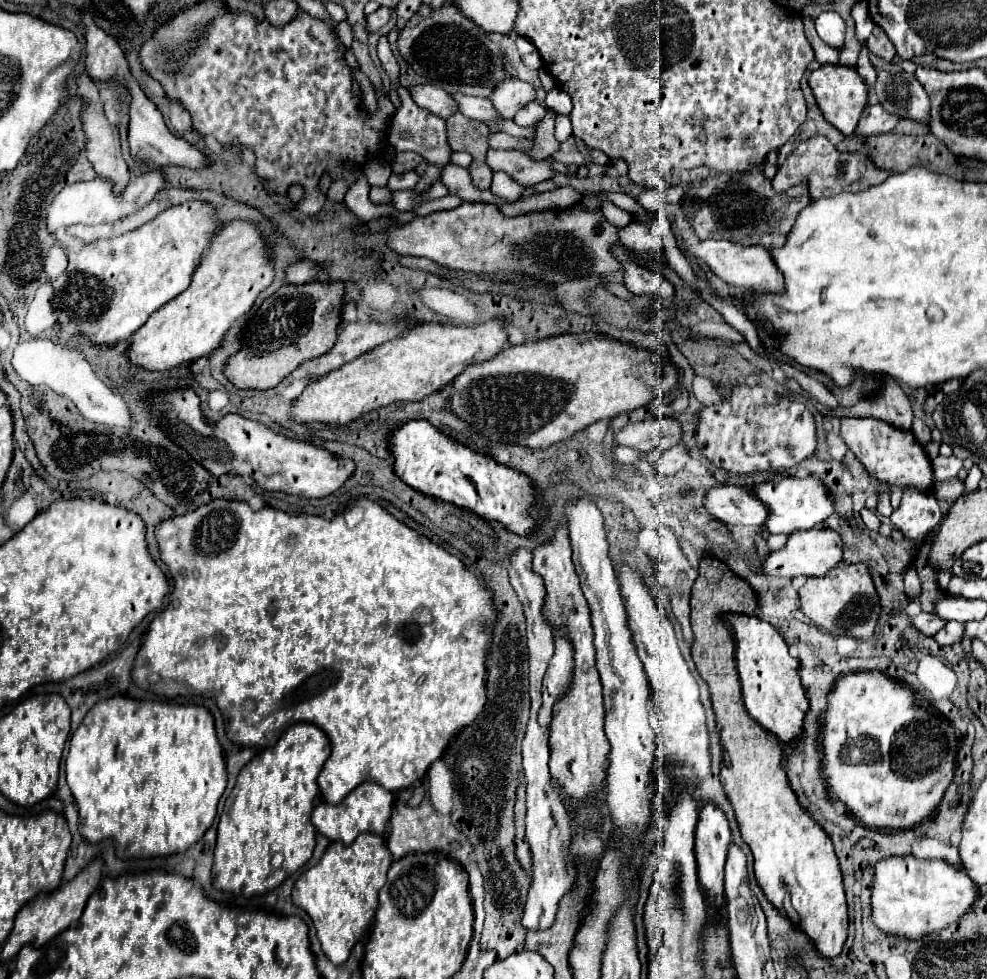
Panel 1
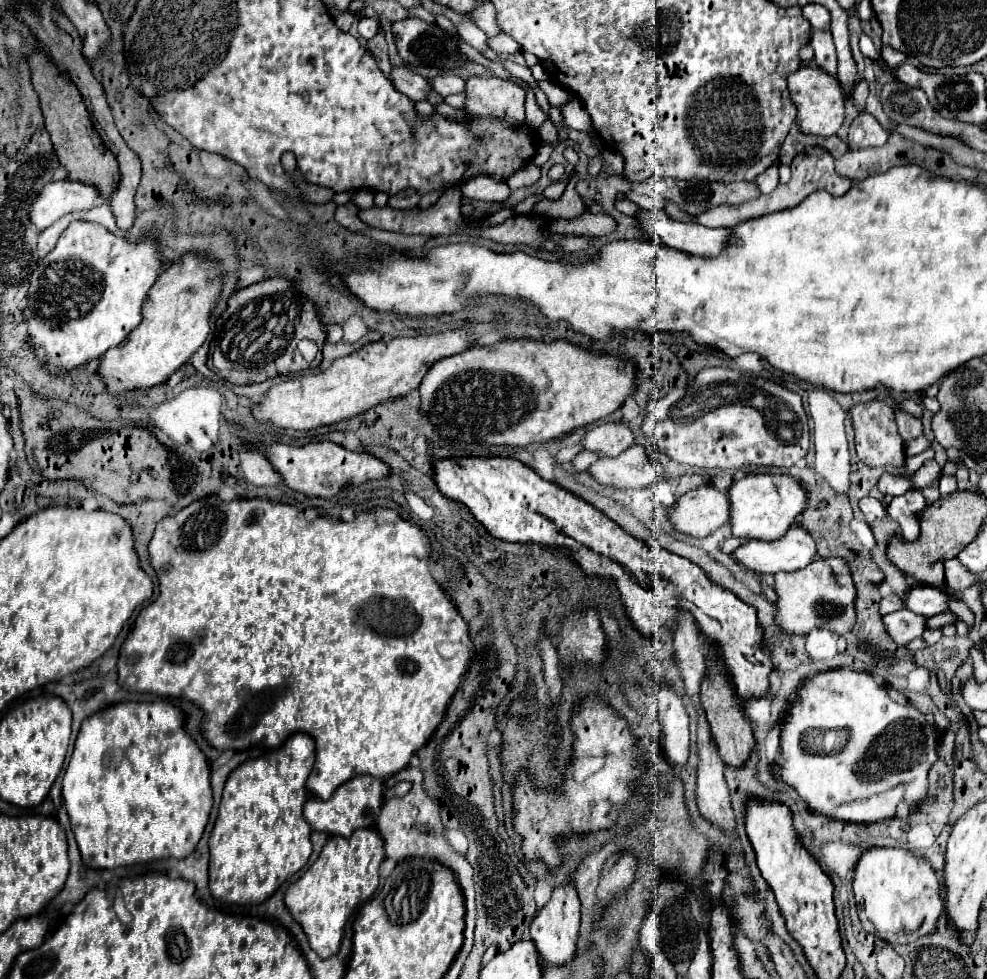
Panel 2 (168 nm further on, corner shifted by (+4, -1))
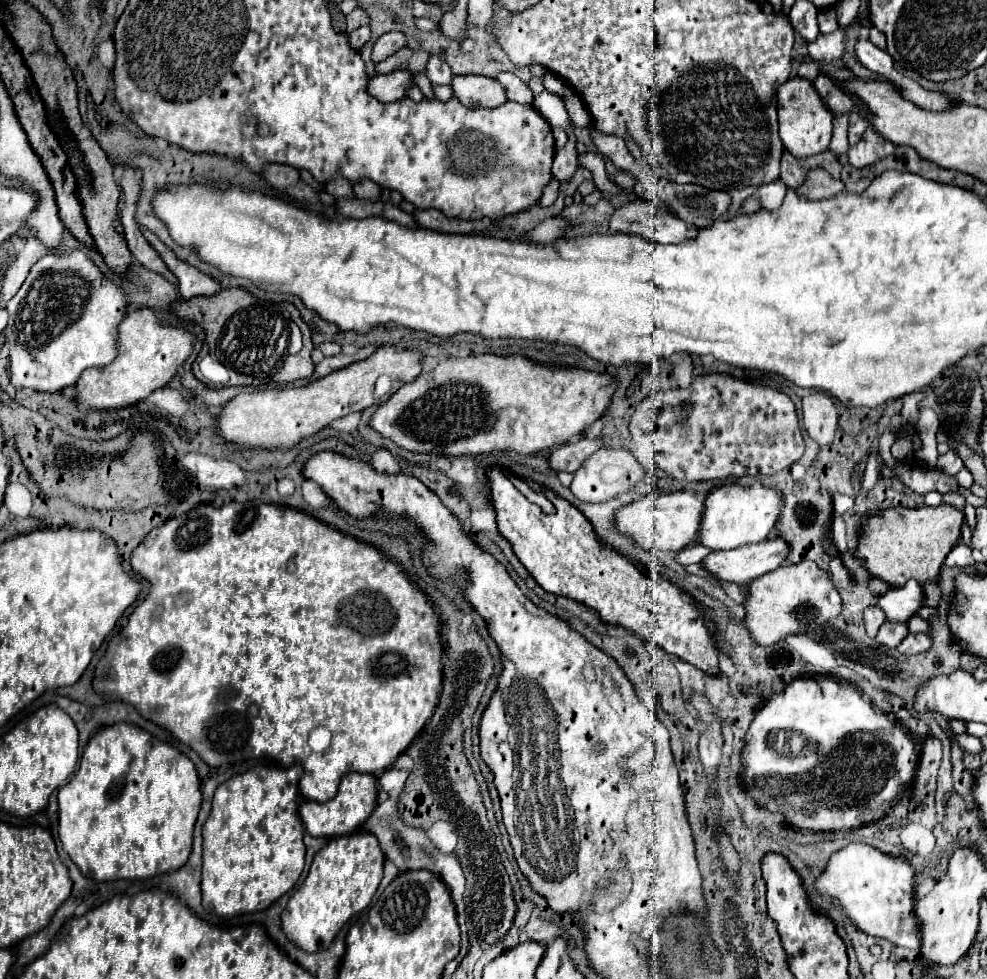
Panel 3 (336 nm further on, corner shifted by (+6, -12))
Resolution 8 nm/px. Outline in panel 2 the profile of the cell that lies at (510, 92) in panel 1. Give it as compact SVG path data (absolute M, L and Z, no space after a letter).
M468 77L466 109L472 115L498 115L520 125L524 121L526 91L500 77Z

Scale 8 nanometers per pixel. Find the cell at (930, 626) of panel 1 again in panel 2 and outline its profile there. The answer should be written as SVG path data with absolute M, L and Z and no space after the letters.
M900 609L896 613L888 613L882 617L884 621L884 629L886 633L898 643L898 645L906 645L908 641L920 637L926 629L926 619L914 615L908 609Z

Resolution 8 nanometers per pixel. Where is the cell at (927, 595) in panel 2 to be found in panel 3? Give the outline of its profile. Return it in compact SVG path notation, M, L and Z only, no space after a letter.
M904 584L902 588L890 590L880 596L878 608L884 610L886 618L890 622L908 622L912 616L918 614L918 610L924 606L924 590L920 584Z

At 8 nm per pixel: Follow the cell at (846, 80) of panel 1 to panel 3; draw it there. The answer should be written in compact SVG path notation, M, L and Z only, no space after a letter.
M790 78L778 88L778 124L780 124L780 138L784 148L798 156L814 156L824 150L828 150L830 138L832 138L832 112L822 100L822 96L816 92L814 84L806 78Z

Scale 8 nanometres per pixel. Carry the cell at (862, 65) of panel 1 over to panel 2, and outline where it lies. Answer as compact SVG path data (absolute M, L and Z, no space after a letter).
M860 81L852 93L852 99L854 99L854 105L856 109L862 113L864 111L864 105L866 105L866 97L868 97L868 85L864 81Z

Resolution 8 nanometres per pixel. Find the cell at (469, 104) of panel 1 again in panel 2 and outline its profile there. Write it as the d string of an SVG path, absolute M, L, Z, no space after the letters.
M440 75L440 77L432 77L428 81L442 97L464 91L464 79L458 75Z

